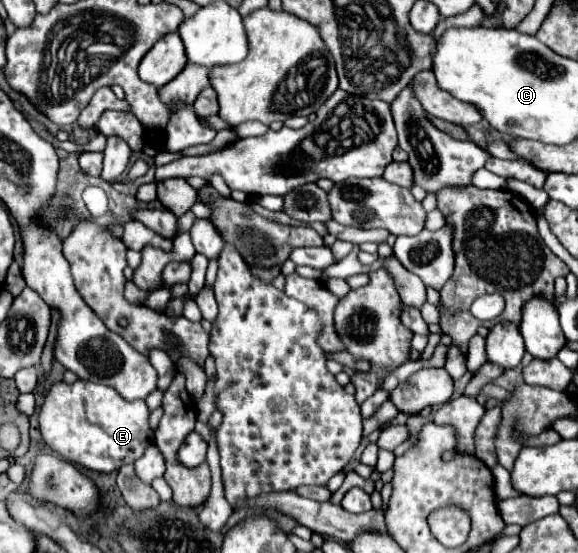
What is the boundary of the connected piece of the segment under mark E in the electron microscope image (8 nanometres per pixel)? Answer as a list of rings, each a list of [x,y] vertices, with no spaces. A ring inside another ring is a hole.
[[[91,381],[51,385],[39,411],[39,433],[43,443],[65,461],[99,473],[111,473],[125,463],[137,461],[147,445],[155,441],[145,401],[123,401],[111,387]]]

